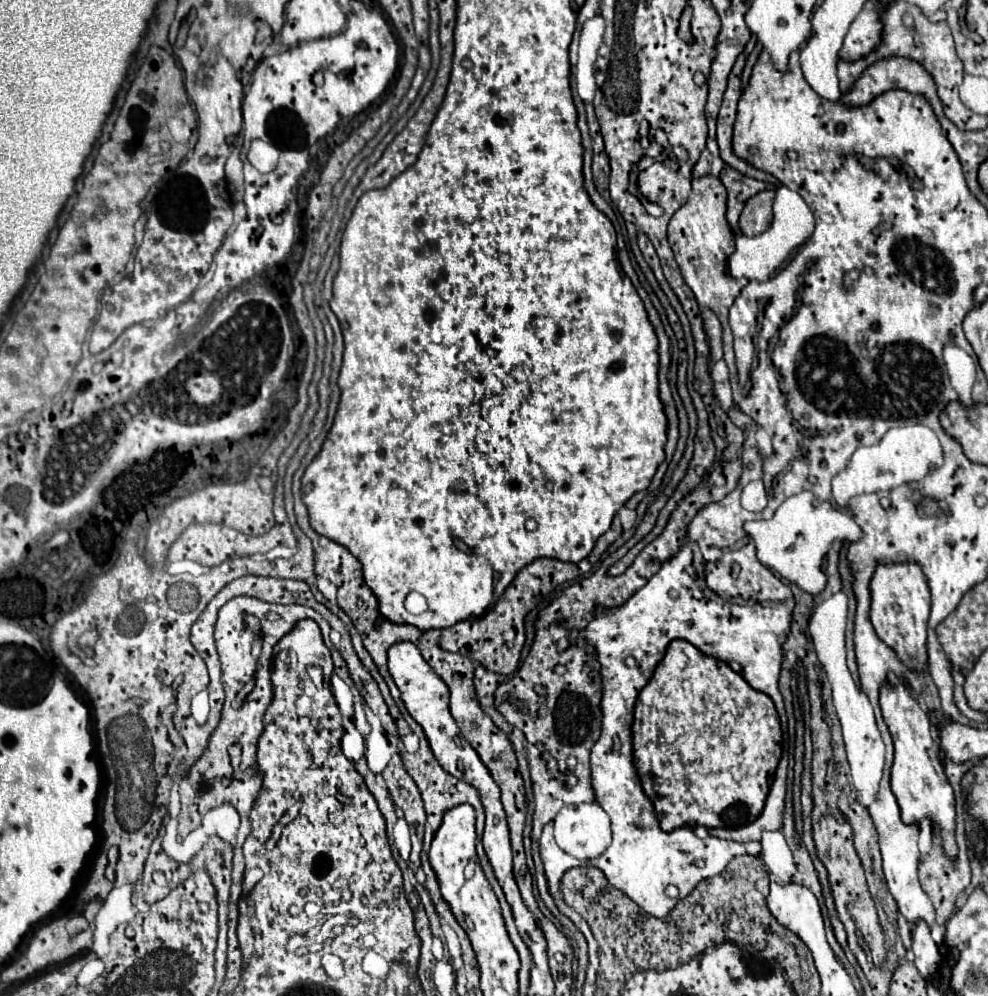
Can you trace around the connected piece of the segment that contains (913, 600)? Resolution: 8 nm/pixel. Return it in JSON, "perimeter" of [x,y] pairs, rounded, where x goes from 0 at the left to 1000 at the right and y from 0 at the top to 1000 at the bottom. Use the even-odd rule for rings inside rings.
{"perimeter":[[[926,563],[888,565],[880,591],[882,591],[880,617],[882,617],[886,636],[908,656],[908,660],[920,672],[928,672],[928,674],[936,672],[936,666],[938,666],[936,644],[938,644],[938,621],[940,621],[940,609],[942,609],[942,595],[940,595],[940,587],[938,587],[938,581],[932,569]]]}

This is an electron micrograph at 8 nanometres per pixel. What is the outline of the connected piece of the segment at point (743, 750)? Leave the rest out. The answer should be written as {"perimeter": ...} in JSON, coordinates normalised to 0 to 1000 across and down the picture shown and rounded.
{"perimeter":[[[689,642],[679,644],[673,654],[673,660],[663,670],[659,684],[647,696],[643,716],[641,716],[639,734],[641,734],[641,766],[643,766],[643,772],[645,772],[645,778],[651,788],[653,798],[663,808],[665,822],[667,822],[667,828],[671,834],[677,836],[687,830],[705,830],[705,828],[712,828],[712,830],[752,830],[752,828],[762,826],[770,818],[776,796],[778,796],[778,786],[782,786],[782,776],[784,776],[784,770],[790,762],[790,740],[793,740],[790,728],[788,728],[788,720],[786,720],[780,700],[762,692],[748,676],[740,674],[736,670],[736,666],[712,658],[697,644],[689,644]]]}

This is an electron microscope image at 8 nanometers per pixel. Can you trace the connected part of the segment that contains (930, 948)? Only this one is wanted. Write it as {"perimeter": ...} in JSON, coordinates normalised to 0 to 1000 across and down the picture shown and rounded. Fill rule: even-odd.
{"perimeter":[[[934,925],[924,929],[924,957],[926,957],[926,971],[934,981],[942,981],[948,975],[952,959],[948,955],[946,945],[942,943],[940,931]]]}

